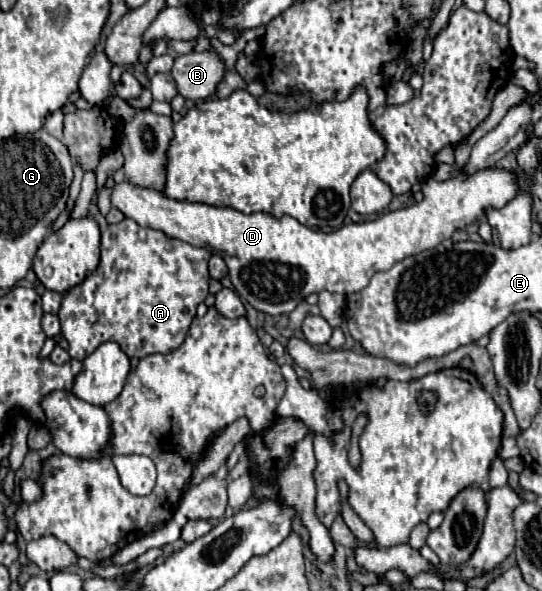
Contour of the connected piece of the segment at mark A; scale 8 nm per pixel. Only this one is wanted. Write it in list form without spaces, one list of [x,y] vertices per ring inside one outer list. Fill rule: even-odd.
[[[125,218],[119,224],[109,224],[101,234],[101,262],[97,270],[81,284],[67,290],[59,310],[61,332],[69,342],[69,356],[83,362],[107,340],[119,342],[129,358],[145,358],[149,354],[169,354],[177,350],[185,342],[197,306],[209,294],[211,276],[207,264],[211,256],[213,254],[207,248],[191,246],[153,228],[141,228],[131,218]]]

